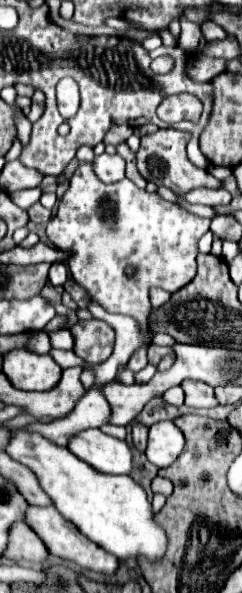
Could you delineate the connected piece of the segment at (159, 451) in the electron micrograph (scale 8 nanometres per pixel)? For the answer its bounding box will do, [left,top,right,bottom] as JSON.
[146,420,184,468]

